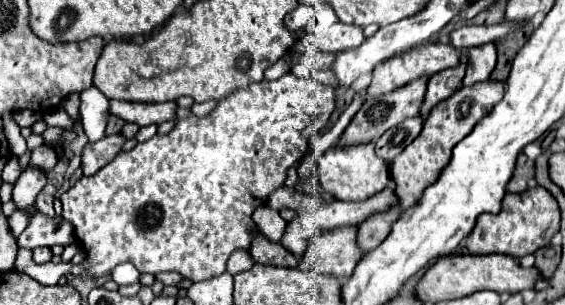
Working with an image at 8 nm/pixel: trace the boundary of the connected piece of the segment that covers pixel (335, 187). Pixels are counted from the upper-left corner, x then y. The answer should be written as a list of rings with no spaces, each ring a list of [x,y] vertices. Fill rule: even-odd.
[[[361,143],[361,145],[349,145],[349,147],[331,147],[323,153],[319,159],[317,177],[321,181],[321,189],[341,201],[363,201],[391,183],[389,163],[377,157],[373,143]]]

